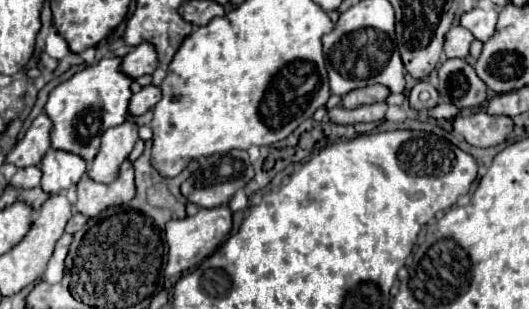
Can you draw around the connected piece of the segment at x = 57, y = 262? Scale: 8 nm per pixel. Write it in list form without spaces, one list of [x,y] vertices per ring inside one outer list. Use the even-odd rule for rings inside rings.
[[[63,234],[57,244],[55,244],[55,252],[47,264],[47,270],[43,274],[43,280],[47,280],[49,284],[55,284],[63,278],[63,270],[65,270],[65,258],[69,252],[69,244],[71,244],[71,234]]]

